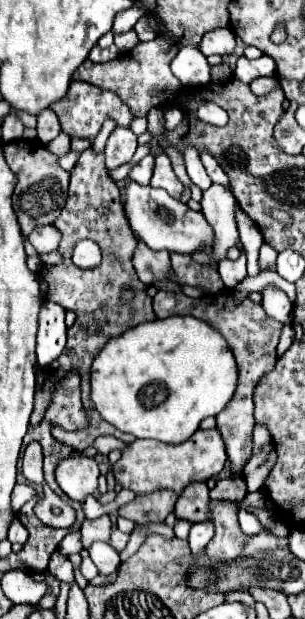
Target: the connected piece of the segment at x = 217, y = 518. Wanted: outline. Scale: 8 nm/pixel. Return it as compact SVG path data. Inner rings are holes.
M210 500L210 522L216 528L212 542L206 546L216 560L234 560L242 554L248 536L238 524L238 502L234 500Z

